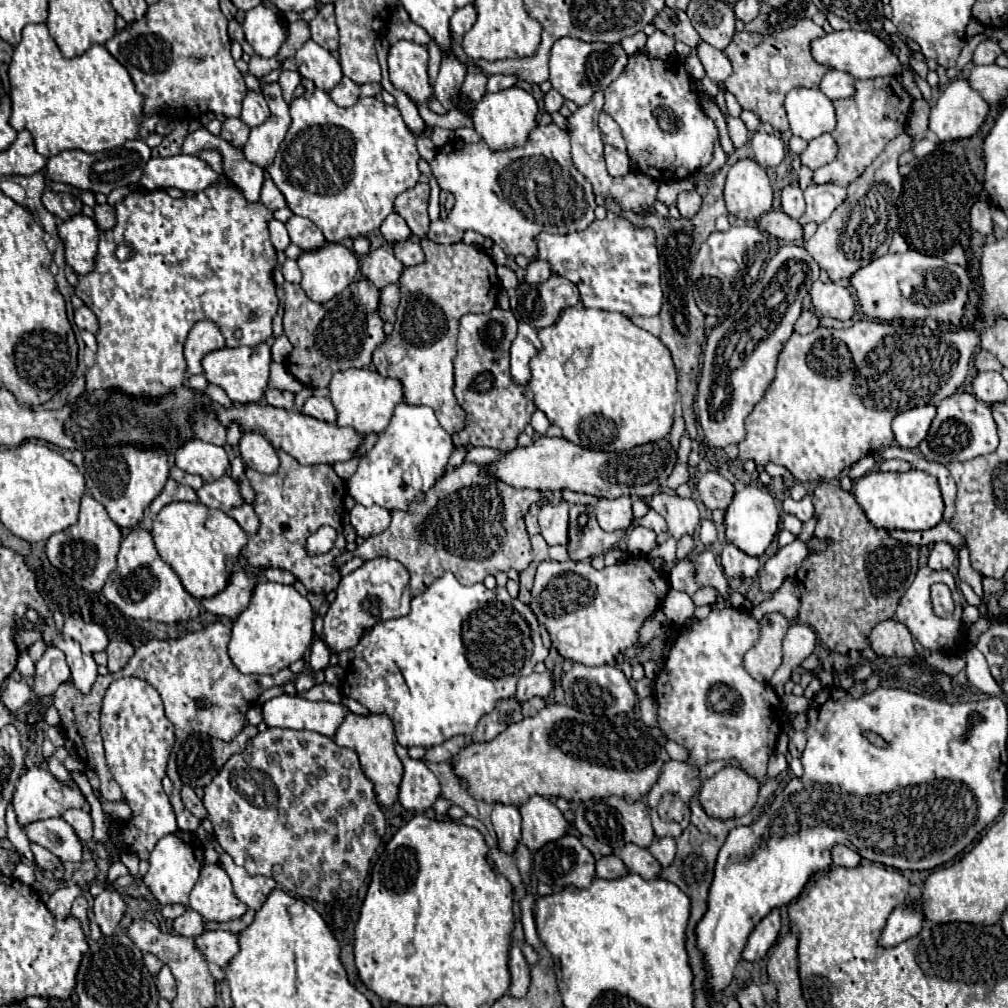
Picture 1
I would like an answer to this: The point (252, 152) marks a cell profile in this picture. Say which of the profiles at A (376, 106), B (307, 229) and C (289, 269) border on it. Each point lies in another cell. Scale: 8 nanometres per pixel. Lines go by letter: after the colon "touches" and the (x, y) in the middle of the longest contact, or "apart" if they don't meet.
A: touches (283, 138)
B: apart
C: apart

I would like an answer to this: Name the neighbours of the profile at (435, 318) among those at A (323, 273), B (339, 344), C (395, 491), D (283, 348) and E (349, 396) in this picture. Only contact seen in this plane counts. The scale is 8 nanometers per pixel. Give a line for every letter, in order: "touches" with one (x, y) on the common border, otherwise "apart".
A: apart
B: touches (374, 350)
C: touches (433, 411)
D: apart
E: touches (391, 377)

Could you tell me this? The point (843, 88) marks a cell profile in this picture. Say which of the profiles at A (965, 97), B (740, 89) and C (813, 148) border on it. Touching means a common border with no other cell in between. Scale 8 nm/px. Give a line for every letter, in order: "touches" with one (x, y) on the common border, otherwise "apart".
A: apart
B: touches (821, 78)
C: apart

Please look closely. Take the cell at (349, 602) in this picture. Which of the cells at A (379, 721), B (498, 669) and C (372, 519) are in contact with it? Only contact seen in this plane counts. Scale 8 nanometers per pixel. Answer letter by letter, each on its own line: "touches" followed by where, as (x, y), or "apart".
A: apart
B: touches (396, 617)
C: apart

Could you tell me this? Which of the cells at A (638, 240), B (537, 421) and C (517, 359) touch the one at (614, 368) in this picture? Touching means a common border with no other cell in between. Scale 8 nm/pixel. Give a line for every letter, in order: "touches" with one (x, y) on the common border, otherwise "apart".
A: touches (604, 310)
B: touches (544, 414)
C: touches (534, 356)

